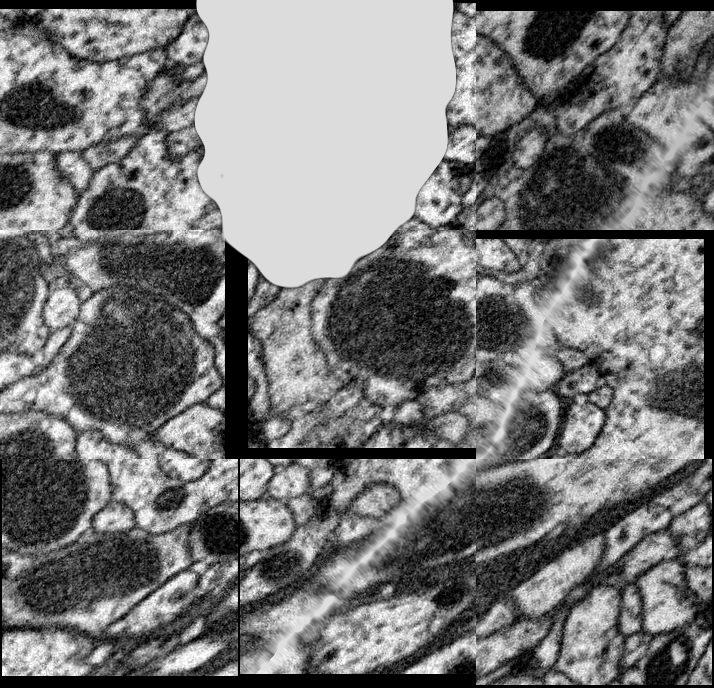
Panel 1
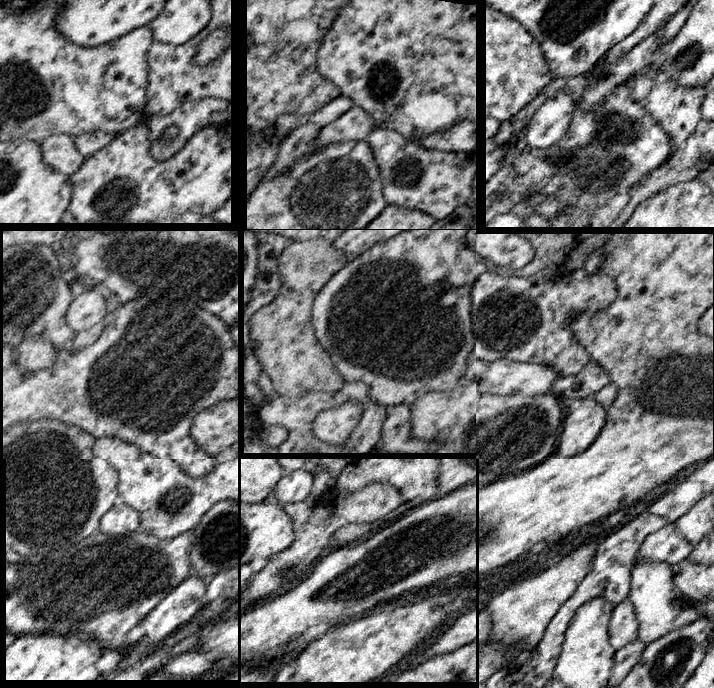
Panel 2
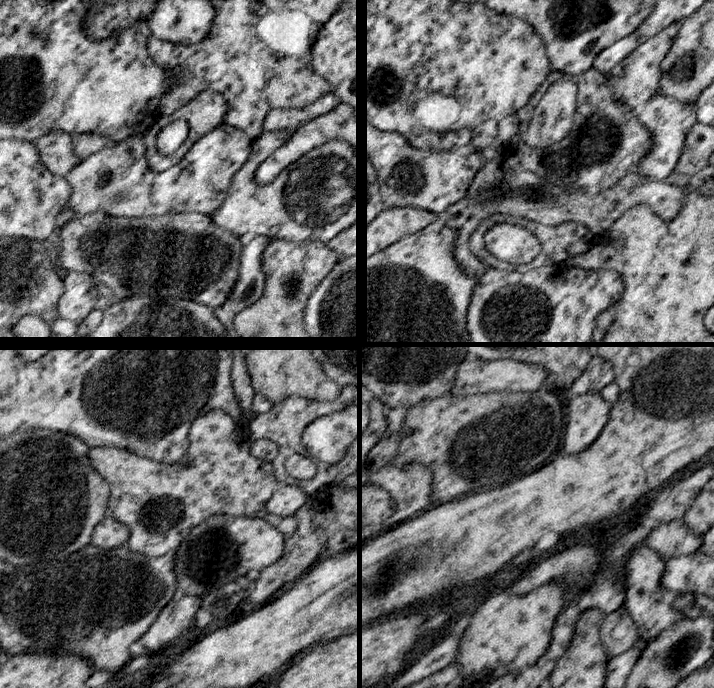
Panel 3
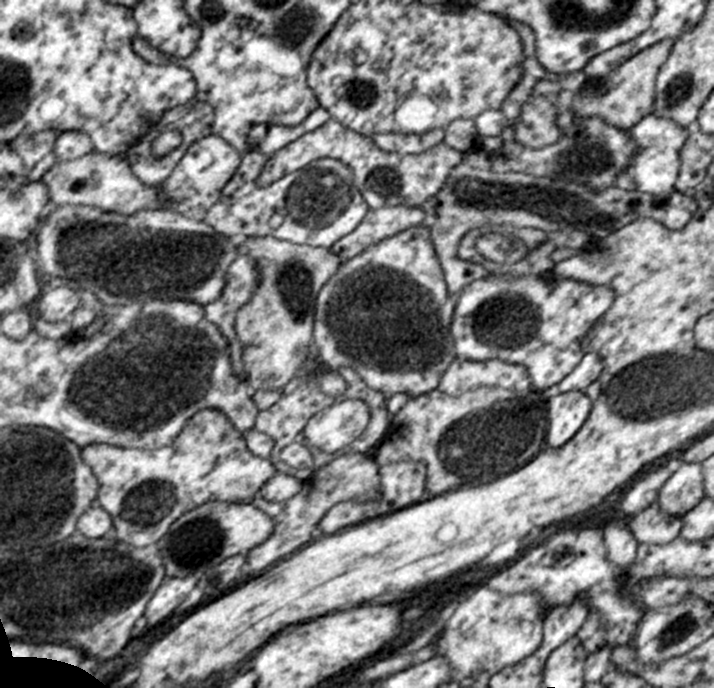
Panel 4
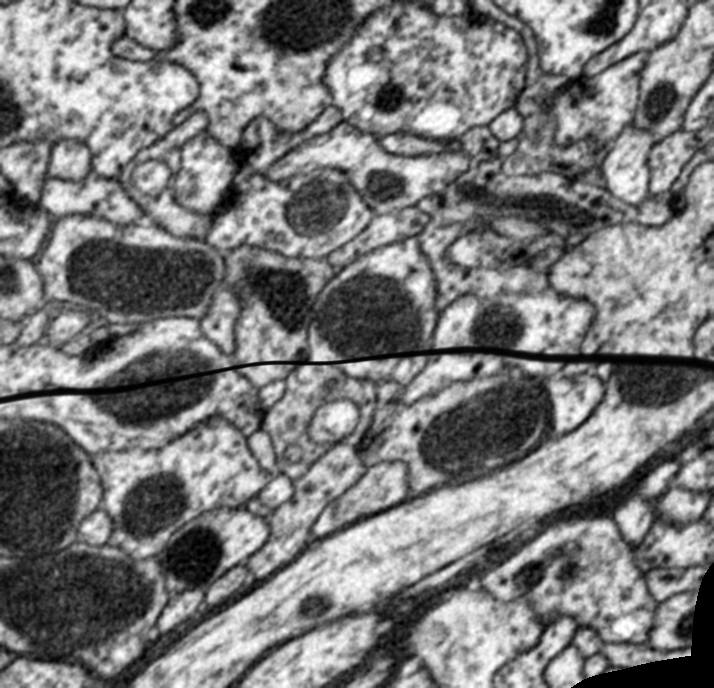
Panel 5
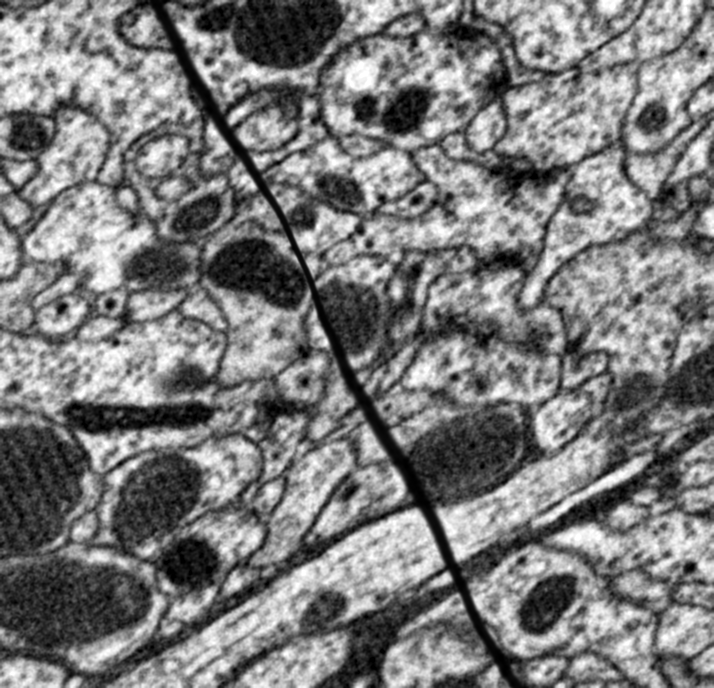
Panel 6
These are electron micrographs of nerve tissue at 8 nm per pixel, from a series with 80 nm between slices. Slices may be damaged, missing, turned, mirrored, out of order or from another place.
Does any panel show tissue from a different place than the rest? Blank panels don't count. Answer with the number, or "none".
none

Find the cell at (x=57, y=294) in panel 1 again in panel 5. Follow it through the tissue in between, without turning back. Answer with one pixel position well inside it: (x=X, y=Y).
(x=65, y=326)

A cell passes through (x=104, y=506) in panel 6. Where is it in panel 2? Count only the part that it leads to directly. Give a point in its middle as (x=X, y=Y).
(x=245, y=470)

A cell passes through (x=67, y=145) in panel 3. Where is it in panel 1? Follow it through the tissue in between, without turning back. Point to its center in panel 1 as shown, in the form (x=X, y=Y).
(x=72, y=164)

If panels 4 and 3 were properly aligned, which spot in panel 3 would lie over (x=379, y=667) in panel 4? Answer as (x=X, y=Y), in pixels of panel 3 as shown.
(x=382, y=686)

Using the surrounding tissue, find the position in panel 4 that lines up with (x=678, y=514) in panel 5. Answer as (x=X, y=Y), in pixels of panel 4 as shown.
(x=660, y=523)

